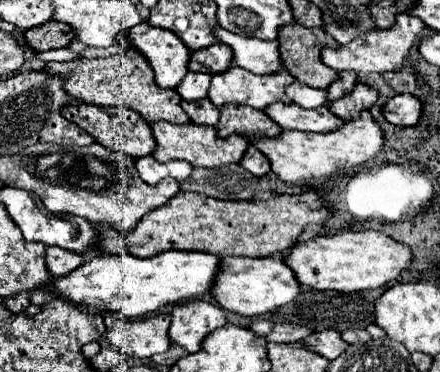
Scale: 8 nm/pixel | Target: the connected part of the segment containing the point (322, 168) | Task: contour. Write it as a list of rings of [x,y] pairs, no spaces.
[[[369,110],[361,112],[359,120],[349,120],[345,124],[345,128],[339,128],[337,132],[327,132],[327,134],[313,134],[313,132],[299,132],[299,130],[283,130],[281,136],[277,138],[261,138],[261,140],[253,140],[249,138],[251,144],[255,144],[271,162],[271,170],[283,180],[283,182],[297,182],[297,180],[307,180],[307,178],[327,178],[333,176],[335,172],[343,170],[343,168],[353,168],[359,164],[365,164],[367,160],[373,160],[385,144],[385,134],[381,130],[381,126],[375,122],[373,114]]]

